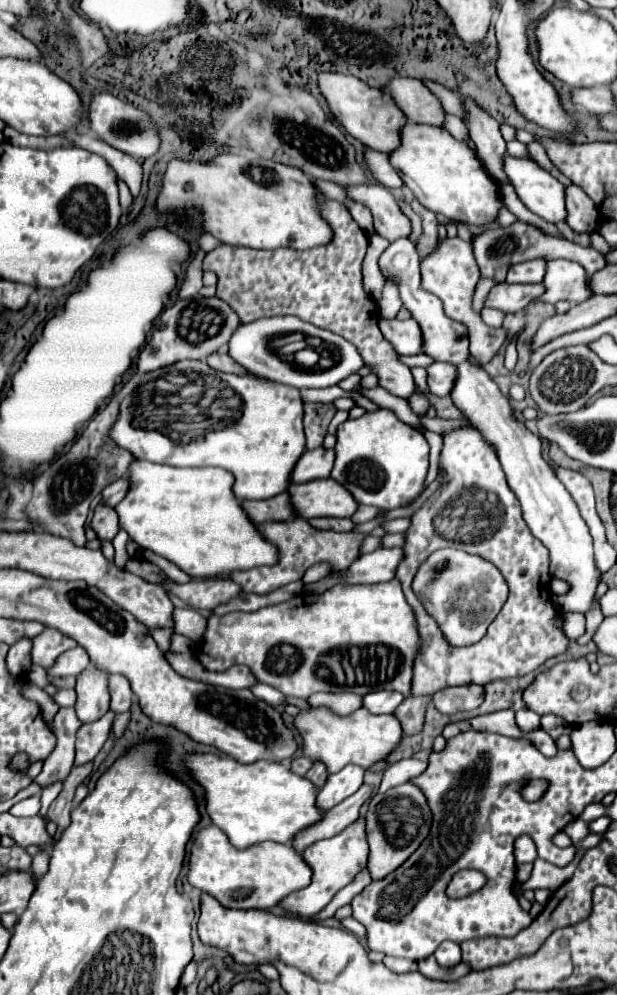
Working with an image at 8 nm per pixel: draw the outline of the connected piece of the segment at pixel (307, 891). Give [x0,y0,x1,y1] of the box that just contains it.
[279,819,369,917]

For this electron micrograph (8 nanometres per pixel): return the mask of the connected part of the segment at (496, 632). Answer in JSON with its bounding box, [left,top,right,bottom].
[395,427,569,695]

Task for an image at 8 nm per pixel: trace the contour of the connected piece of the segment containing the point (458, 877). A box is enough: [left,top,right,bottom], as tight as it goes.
[447,869,485,899]

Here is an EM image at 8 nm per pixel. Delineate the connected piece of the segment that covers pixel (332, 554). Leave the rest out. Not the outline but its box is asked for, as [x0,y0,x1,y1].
[231,519,365,593]

